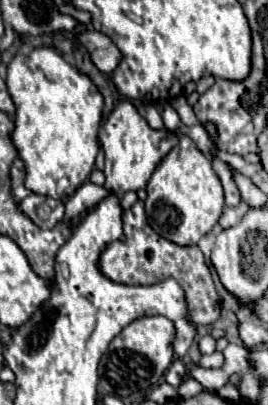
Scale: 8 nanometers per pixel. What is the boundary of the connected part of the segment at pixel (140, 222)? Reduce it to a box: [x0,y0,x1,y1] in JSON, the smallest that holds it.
[101,202,219,324]

